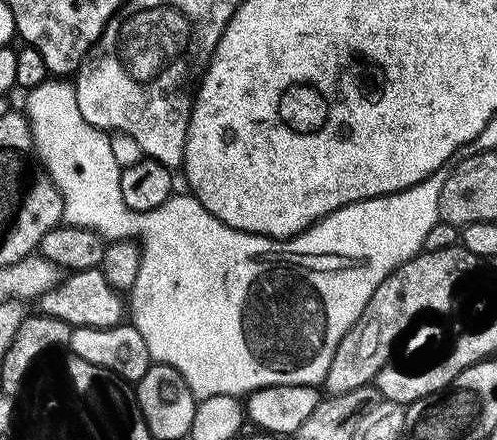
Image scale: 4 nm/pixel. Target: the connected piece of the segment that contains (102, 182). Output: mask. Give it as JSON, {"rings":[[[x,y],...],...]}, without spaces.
{"rings":[[[50,77],[37,87],[28,88],[23,113],[29,118],[33,140],[37,146],[37,155],[49,176],[53,178],[53,184],[61,191],[63,197],[63,219],[70,227],[89,227],[95,233],[99,233],[107,241],[115,239],[136,239],[141,246],[141,264],[139,273],[135,277],[131,288],[131,323],[143,333],[143,341],[147,341],[149,357],[153,363],[166,363],[173,367],[187,381],[191,393],[198,400],[216,395],[235,395],[245,397],[250,392],[263,389],[265,386],[291,385],[317,387],[324,384],[327,377],[327,369],[331,369],[331,361],[335,357],[335,349],[339,349],[339,341],[355,325],[357,318],[363,313],[367,301],[371,301],[371,293],[379,289],[379,285],[392,273],[400,263],[418,254],[423,245],[423,237],[427,237],[431,225],[439,222],[437,206],[439,205],[439,193],[443,193],[443,181],[446,174],[440,170],[431,173],[423,181],[411,185],[402,191],[396,191],[390,195],[380,195],[374,199],[364,199],[358,203],[349,203],[325,215],[317,223],[311,224],[306,231],[300,231],[289,239],[272,239],[269,235],[252,235],[246,231],[240,231],[234,227],[228,227],[223,221],[219,221],[210,211],[199,202],[192,193],[175,193],[159,209],[150,211],[136,211],[127,209],[123,201],[123,192],[119,190],[119,177],[122,167],[116,163],[115,156],[111,153],[111,141],[109,135],[100,131],[95,125],[83,121],[83,113],[79,113],[79,101],[77,100],[77,88],[68,78]]]}

